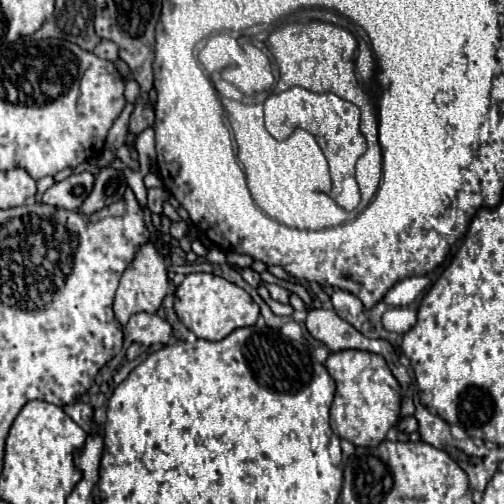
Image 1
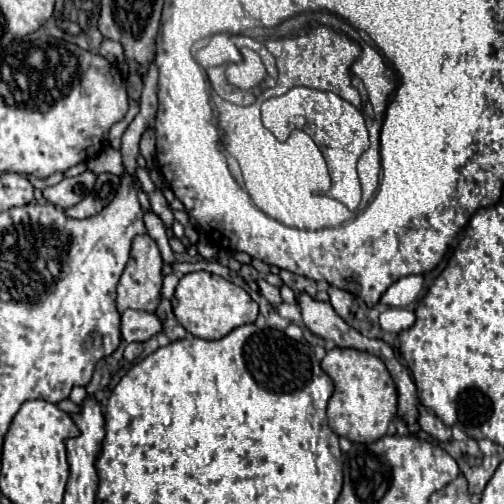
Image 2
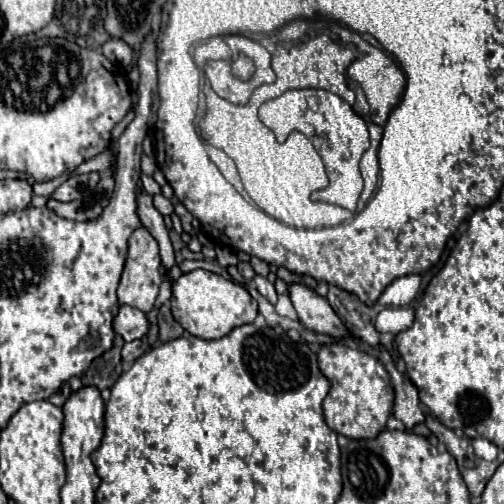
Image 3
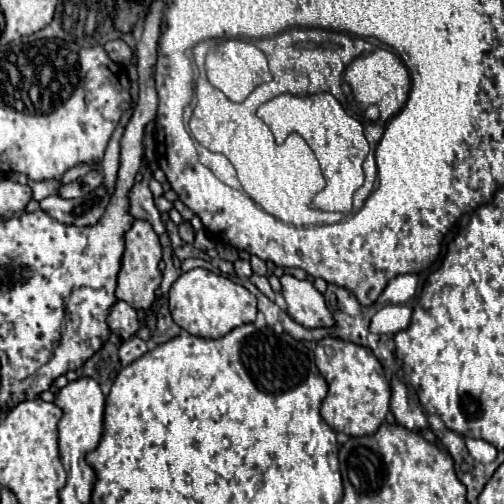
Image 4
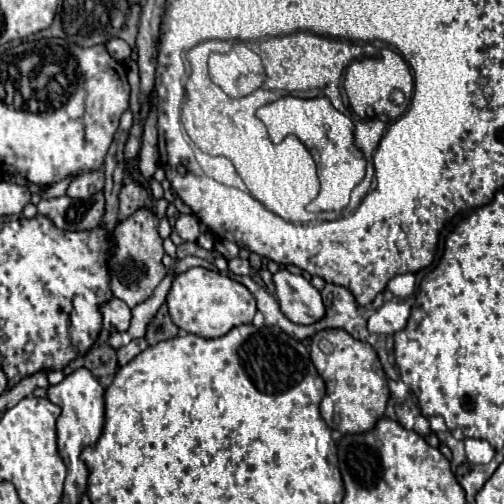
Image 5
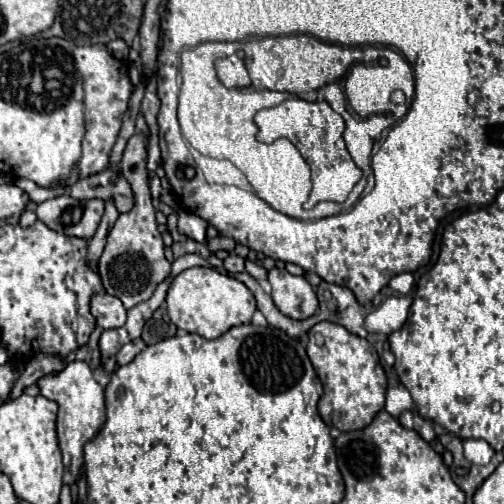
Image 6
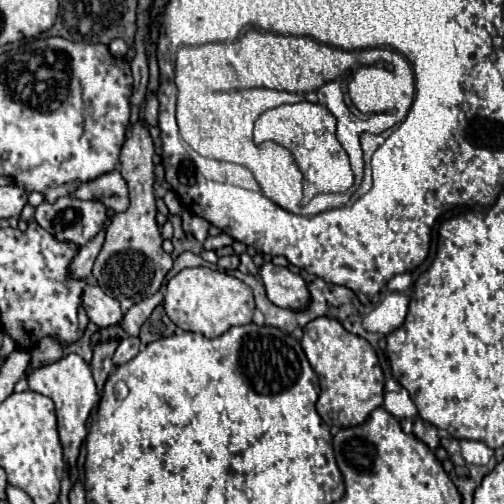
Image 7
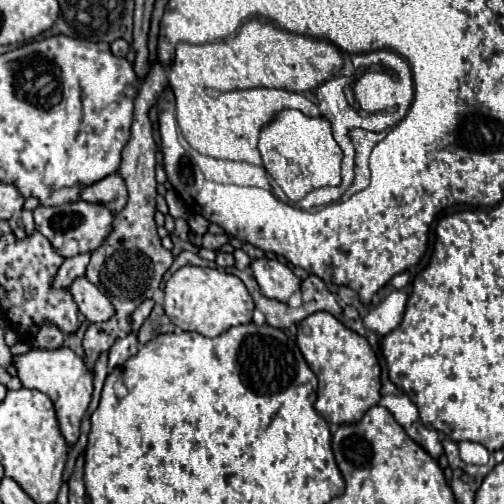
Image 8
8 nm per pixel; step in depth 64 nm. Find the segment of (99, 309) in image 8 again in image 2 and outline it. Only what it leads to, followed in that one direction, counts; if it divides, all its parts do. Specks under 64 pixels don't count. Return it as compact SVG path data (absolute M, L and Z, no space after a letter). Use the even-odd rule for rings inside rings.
M128 310L122 314L120 332L126 342L148 342L152 336L164 332L164 326L156 314Z

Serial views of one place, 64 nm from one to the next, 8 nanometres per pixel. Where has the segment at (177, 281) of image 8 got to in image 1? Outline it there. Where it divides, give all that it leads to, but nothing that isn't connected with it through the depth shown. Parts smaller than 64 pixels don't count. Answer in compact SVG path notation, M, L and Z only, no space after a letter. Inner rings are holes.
M204 272L188 274L184 278L184 282L176 288L174 310L180 318L180 322L188 330L192 330L196 334L196 338L204 338L204 340L222 340L236 328L254 326L260 316L258 304L252 300L252 296L244 288L240 288L220 276L204 274Z

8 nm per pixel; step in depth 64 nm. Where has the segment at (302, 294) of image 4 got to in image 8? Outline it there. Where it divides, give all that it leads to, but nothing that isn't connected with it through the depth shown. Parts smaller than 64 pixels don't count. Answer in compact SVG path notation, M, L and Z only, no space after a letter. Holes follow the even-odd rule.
M260 258L254 260L252 266L254 278L264 296L274 298L278 302L288 302L294 292L300 292L302 280L282 262Z

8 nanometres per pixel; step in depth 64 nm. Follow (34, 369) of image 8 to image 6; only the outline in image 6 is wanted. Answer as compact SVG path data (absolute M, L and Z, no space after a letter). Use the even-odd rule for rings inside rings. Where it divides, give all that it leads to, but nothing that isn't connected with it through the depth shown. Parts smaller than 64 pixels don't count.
M70 362L62 372L58 372L58 376L48 374L40 378L38 386L44 398L54 400L60 406L58 408L58 444L64 456L64 484L74 486L82 478L82 464L84 464L82 448L100 432L106 418L104 388L94 380L94 374L86 362Z

